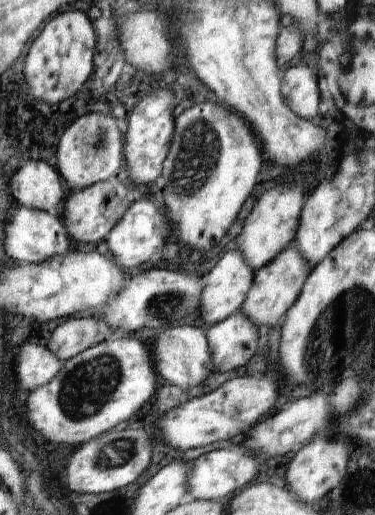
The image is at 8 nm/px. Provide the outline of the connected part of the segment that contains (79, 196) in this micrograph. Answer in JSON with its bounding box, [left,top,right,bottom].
[63,176,135,243]

